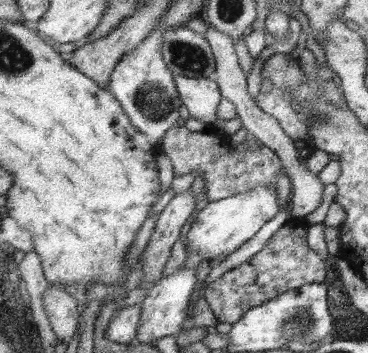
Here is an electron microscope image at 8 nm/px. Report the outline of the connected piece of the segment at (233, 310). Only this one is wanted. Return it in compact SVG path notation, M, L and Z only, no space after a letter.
M304 217L290 218L266 242L266 245L247 262L225 272L204 290L204 300L219 322L234 324L250 309L276 298L287 290L302 285L323 283L326 280L326 263L308 241L309 224Z

